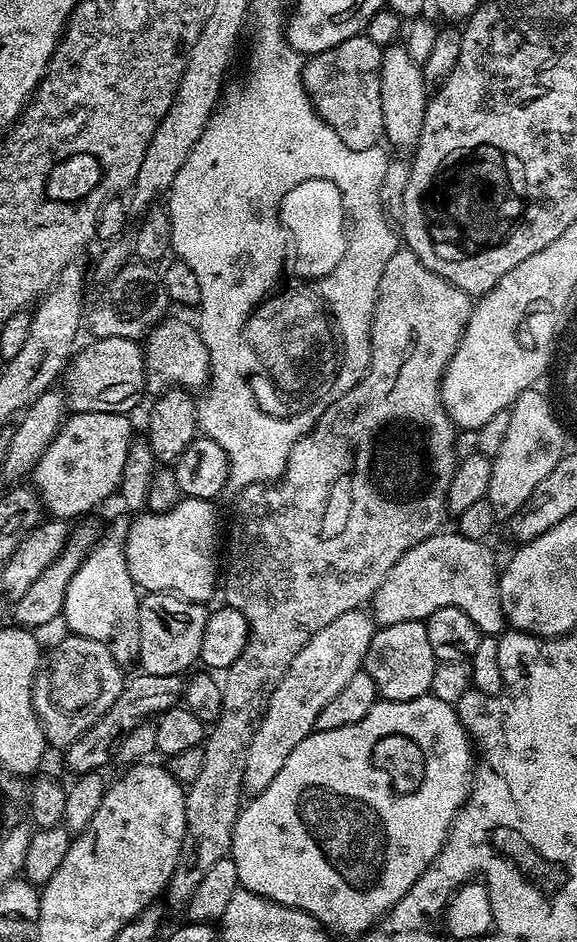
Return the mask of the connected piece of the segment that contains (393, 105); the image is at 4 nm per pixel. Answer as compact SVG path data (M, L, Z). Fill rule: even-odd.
M389 46L383 49L383 53L380 67L383 139L389 140L400 151L397 153L408 154L415 149L418 138L422 134L422 122L430 99L430 90L424 84L423 67L416 64L414 58L410 58L410 54L403 46Z

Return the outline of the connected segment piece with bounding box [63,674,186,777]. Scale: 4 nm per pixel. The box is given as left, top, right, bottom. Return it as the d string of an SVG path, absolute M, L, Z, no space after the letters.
M137 674L133 680L131 677L131 679L125 683L122 694L118 694L118 698L114 698L114 706L110 706L110 710L106 710L106 714L102 714L102 718L98 722L94 722L94 726L90 726L90 730L86 730L86 734L79 736L63 753L69 770L79 777L85 775L87 772L99 773L101 770L104 770L104 767L106 767L108 763L111 765L113 761L115 761L118 746L122 746L126 734L130 734L130 732L140 724L149 723L153 718L159 716L160 713L175 708L181 703L185 683L186 680L183 675Z

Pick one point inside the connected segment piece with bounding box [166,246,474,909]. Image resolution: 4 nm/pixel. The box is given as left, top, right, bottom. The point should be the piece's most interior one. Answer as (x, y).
(370, 480)

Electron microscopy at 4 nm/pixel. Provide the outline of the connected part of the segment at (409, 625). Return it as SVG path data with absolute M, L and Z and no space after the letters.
M404 621L377 627L364 655L362 670L374 678L380 700L406 702L431 693L437 663L434 650L430 650L430 638L426 635L424 621Z

